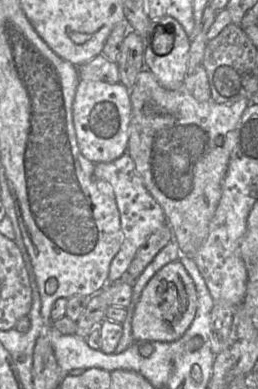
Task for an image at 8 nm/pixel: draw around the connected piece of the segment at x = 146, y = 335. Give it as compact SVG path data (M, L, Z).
M172 261L157 271L143 288L132 317L132 336L135 342L173 342L190 327L197 310L194 282L183 264Z

